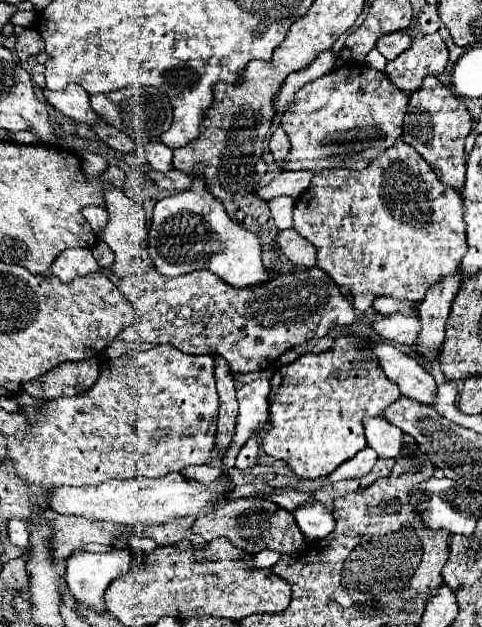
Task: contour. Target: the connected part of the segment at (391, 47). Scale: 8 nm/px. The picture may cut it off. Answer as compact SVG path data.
M395 31L395 33L381 35L381 37L377 39L375 49L377 49L385 59L391 59L391 57L397 57L399 53L403 53L409 45L411 45L411 35L405 33L405 31Z

